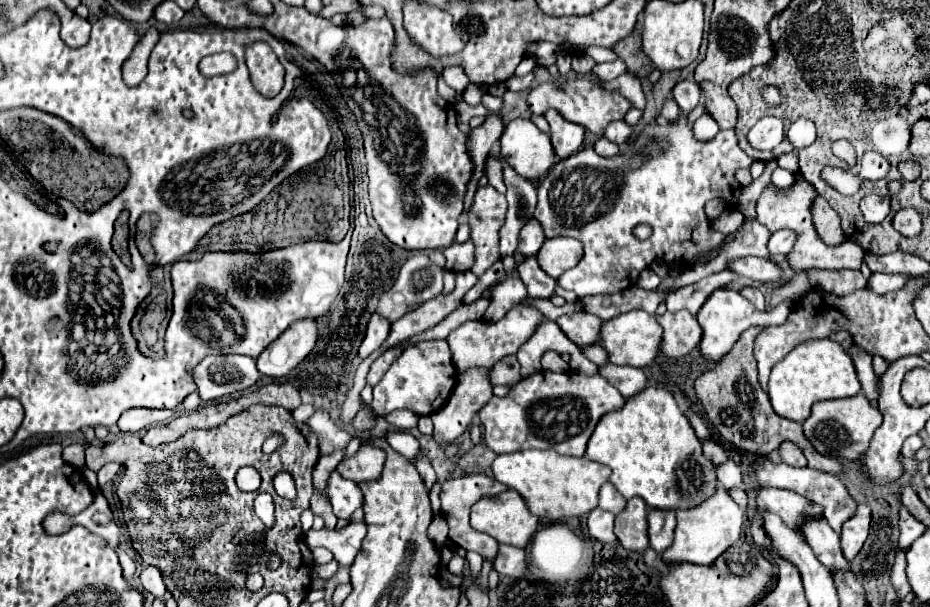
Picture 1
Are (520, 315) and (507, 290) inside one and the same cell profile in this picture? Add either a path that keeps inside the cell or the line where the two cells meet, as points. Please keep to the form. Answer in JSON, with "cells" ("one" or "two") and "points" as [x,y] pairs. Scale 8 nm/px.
{"cells":"two","points":[[483,319],[489,322],[497,322],[501,318],[503,318],[509,310],[512,310],[513,306],[516,306],[517,304],[521,303]]}

